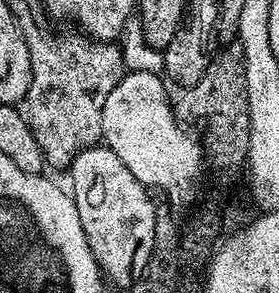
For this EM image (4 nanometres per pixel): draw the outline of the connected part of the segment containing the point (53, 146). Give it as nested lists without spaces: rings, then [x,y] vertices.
[[[46,31],[29,32],[26,44],[30,50],[32,85],[24,100],[24,114],[28,125],[33,129],[36,145],[40,145],[47,168],[69,168],[70,162],[80,152],[95,146],[102,139],[102,110],[104,101],[124,74],[122,49],[114,41],[95,41],[85,34],[49,35]]]

